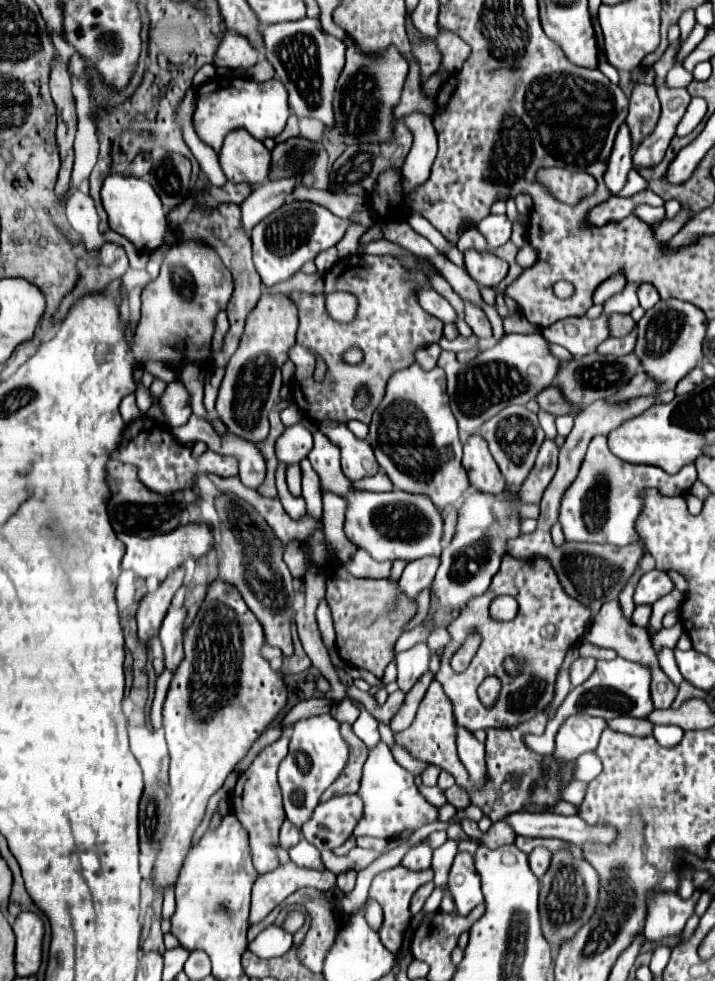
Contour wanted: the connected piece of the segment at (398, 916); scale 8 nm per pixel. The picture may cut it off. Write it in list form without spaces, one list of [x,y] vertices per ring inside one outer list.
[[[395,866],[391,870],[385,870],[385,872],[379,872],[371,884],[371,890],[369,890],[369,896],[373,900],[377,900],[385,912],[385,920],[383,920],[383,926],[379,930],[379,936],[381,936],[381,942],[393,952],[397,954],[399,948],[401,948],[401,940],[403,940],[403,932],[407,928],[407,922],[409,922],[409,900],[413,896],[413,892],[429,882],[433,878],[433,870],[425,870],[425,872],[411,872],[403,866]]]

